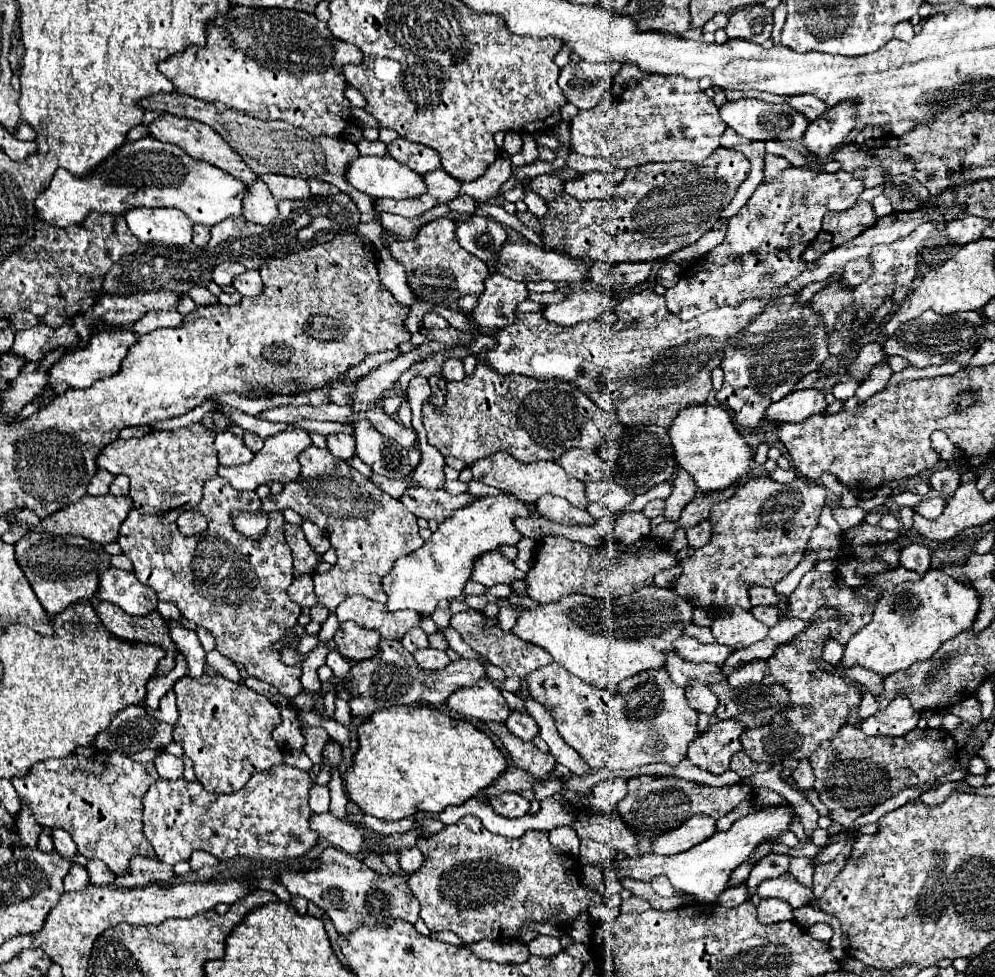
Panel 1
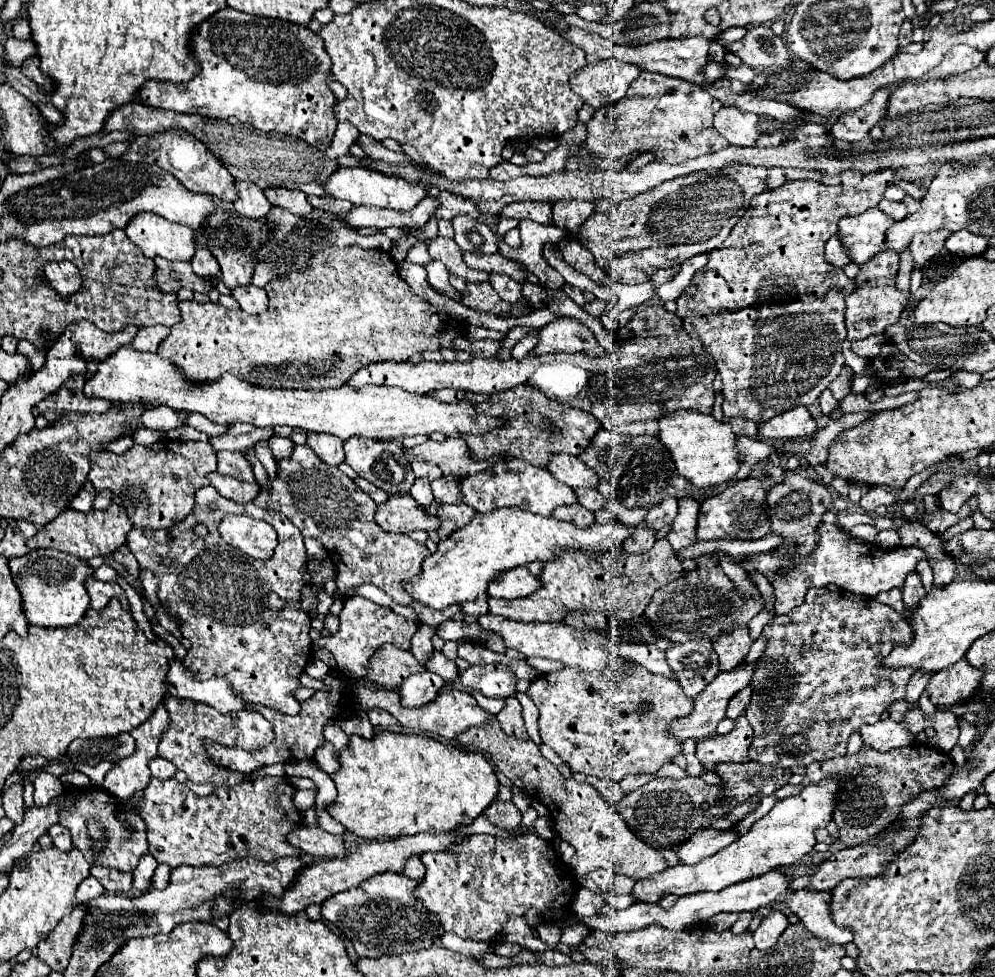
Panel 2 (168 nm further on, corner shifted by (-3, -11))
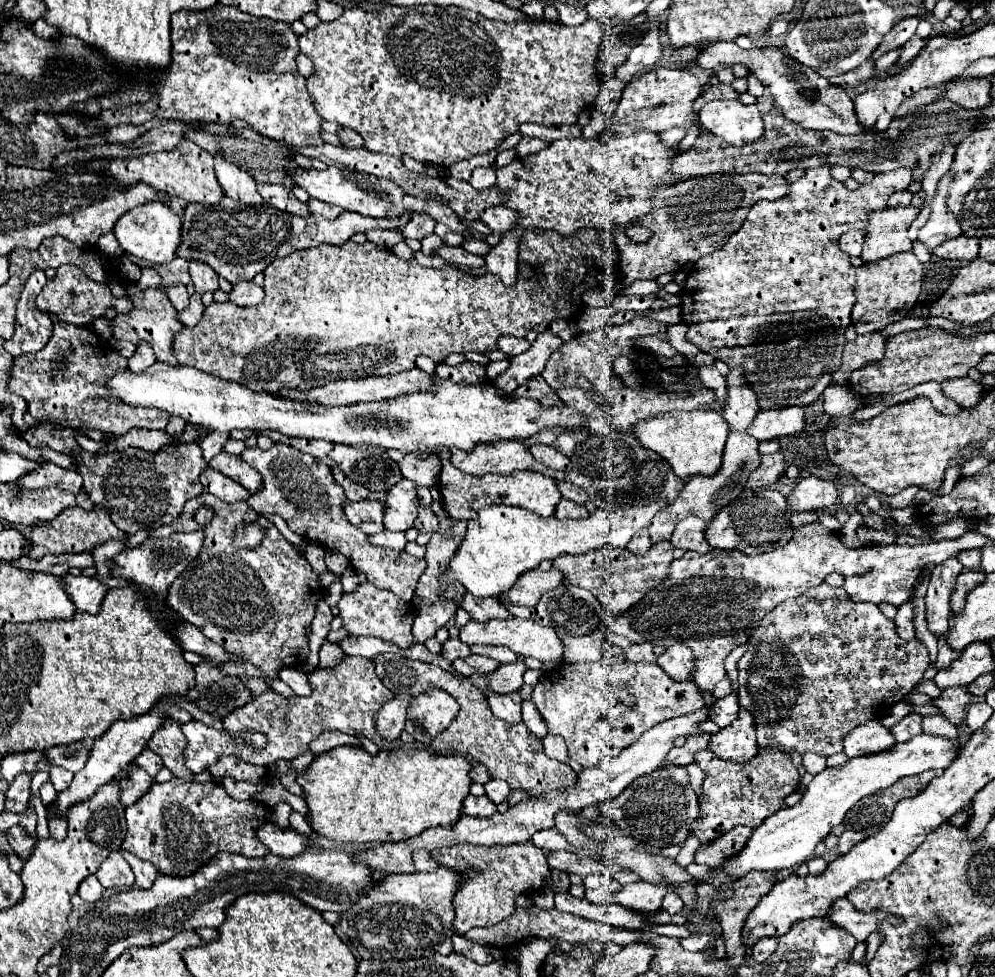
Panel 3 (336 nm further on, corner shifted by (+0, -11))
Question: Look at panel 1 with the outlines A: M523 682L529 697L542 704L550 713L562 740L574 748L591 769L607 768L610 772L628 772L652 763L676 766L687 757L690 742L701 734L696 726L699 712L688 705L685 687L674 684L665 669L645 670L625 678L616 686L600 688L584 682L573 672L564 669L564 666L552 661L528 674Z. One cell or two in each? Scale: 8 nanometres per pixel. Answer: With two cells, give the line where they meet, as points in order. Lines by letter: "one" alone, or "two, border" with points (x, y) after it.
A: one

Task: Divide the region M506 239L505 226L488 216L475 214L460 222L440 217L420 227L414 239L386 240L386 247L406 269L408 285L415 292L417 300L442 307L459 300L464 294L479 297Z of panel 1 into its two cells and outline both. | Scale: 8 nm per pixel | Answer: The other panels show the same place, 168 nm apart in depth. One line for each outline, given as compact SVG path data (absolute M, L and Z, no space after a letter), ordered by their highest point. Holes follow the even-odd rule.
M480 214L469 215L468 220L456 222L456 240L488 267L494 269L500 248L507 241L507 229L496 220Z
M440 217L420 227L414 239L386 240L386 247L392 257L406 269L408 285L415 292L417 300L442 307L459 300L464 294L479 297L484 291L484 282L491 274L491 268L461 248L455 231L456 222L453 219Z

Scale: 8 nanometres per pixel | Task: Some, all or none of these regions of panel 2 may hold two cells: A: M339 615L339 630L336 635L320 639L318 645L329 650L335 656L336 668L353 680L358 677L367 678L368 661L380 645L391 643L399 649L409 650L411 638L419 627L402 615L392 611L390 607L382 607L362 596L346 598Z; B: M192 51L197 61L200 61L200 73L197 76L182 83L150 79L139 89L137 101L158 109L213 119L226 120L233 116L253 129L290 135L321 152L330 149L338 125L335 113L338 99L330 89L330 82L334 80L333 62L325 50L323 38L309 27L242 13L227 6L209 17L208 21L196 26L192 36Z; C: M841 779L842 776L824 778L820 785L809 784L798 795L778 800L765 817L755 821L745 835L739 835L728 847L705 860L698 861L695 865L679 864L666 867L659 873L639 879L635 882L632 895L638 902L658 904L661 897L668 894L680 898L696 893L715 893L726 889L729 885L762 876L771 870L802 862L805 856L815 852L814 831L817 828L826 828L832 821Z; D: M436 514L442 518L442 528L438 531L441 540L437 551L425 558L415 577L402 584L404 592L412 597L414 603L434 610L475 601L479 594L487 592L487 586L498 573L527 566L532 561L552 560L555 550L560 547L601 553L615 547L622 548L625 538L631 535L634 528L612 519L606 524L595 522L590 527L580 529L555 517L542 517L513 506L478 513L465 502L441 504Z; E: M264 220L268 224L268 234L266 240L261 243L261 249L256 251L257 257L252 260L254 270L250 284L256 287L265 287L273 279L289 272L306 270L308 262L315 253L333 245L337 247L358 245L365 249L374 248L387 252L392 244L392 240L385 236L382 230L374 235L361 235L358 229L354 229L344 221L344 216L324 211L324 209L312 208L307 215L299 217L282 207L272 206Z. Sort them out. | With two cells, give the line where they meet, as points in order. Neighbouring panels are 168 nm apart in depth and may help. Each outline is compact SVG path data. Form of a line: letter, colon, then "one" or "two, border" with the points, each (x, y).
A: one
B: one
C: one
D: two, border (478, 514), (467, 524), (453, 530), (441, 540)
E: one

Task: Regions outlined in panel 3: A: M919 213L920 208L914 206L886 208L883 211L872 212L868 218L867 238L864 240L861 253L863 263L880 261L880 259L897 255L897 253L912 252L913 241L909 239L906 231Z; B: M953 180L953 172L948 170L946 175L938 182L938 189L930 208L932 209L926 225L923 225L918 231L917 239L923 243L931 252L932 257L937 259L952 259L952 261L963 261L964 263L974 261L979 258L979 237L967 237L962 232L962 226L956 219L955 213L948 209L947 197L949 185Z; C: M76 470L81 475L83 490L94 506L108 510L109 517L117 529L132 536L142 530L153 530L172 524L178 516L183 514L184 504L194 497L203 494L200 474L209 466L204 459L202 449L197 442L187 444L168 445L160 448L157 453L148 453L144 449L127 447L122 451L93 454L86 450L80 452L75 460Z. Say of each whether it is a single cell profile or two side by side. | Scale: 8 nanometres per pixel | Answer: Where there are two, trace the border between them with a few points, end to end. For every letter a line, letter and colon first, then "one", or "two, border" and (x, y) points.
A: one
B: two, border (963, 234), (944, 240), (930, 251)
C: one

